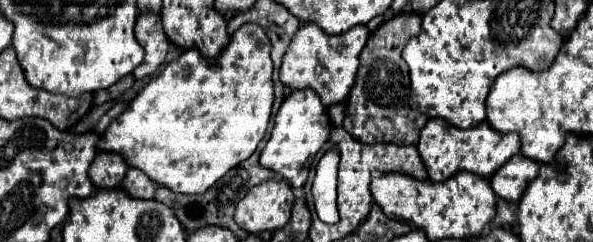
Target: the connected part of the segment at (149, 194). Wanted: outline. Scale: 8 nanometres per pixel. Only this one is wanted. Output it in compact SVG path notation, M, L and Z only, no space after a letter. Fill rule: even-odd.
M129 168L125 180L121 182L121 188L127 190L135 198L153 198L159 186L153 180L149 180L147 176L143 176L143 172L139 168Z

